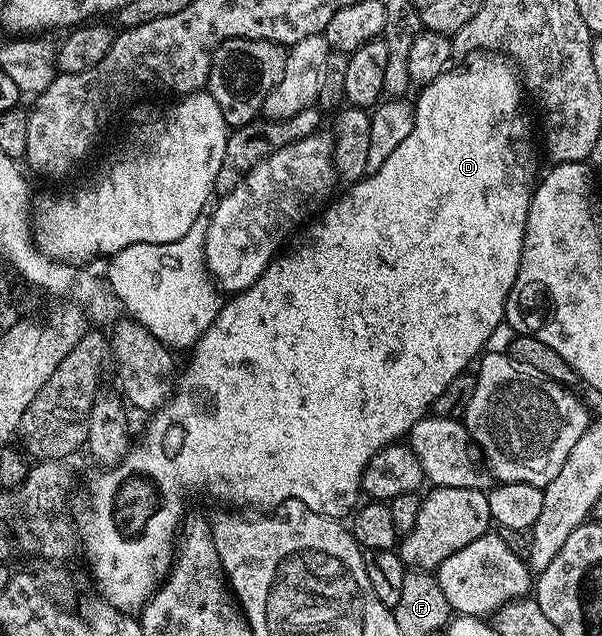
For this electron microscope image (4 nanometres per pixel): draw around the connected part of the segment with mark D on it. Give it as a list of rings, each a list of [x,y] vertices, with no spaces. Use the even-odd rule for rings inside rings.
[[[486,64],[484,66],[476,66],[462,72],[449,70],[440,75],[438,79],[430,84],[423,85],[418,96],[418,100],[414,102],[415,124],[414,129],[410,130],[405,141],[401,143],[386,158],[386,162],[378,168],[376,172],[365,175],[364,179],[356,181],[347,190],[341,191],[299,233],[300,241],[296,244],[293,252],[285,251],[278,254],[266,266],[266,270],[262,270],[262,274],[254,281],[249,288],[245,288],[242,292],[237,292],[231,297],[232,300],[220,313],[211,317],[210,323],[199,336],[196,341],[202,346],[196,348],[196,360],[189,366],[188,372],[178,372],[180,377],[180,392],[176,392],[176,400],[172,400],[172,408],[157,407],[151,413],[152,421],[148,424],[148,429],[144,432],[140,444],[133,443],[125,453],[122,460],[116,464],[118,471],[111,471],[110,474],[104,476],[105,480],[100,480],[104,489],[100,493],[100,500],[96,500],[96,516],[92,516],[92,520],[88,520],[88,556],[92,556],[89,560],[93,566],[97,567],[99,581],[95,591],[100,592],[104,600],[118,609],[129,614],[136,614],[143,609],[148,603],[148,592],[152,592],[152,584],[156,584],[156,580],[160,580],[160,572],[164,572],[164,564],[168,564],[168,532],[164,532],[164,528],[172,528],[172,524],[160,524],[160,492],[164,492],[164,488],[157,488],[154,483],[160,480],[160,484],[168,484],[168,488],[172,488],[172,484],[176,484],[176,488],[196,488],[196,484],[204,484],[204,488],[208,488],[208,492],[214,493],[214,501],[224,504],[237,504],[240,508],[276,508],[283,500],[288,500],[291,496],[304,496],[304,504],[309,513],[317,516],[335,516],[344,518],[349,515],[357,507],[358,501],[362,496],[361,484],[363,482],[363,472],[367,468],[367,464],[379,451],[382,451],[388,444],[397,443],[401,438],[407,437],[411,433],[415,424],[425,419],[432,411],[432,403],[434,398],[438,398],[438,394],[442,394],[442,390],[446,390],[446,386],[450,382],[454,382],[454,378],[465,375],[469,371],[468,363],[475,361],[477,357],[485,351],[488,339],[496,332],[499,324],[505,323],[504,307],[508,301],[510,290],[514,286],[514,278],[518,278],[518,266],[522,258],[522,246],[525,238],[525,224],[528,221],[529,202],[532,198],[536,177],[536,158],[534,156],[534,148],[530,140],[528,126],[520,108],[520,96],[522,97],[522,88],[517,75],[512,73],[502,64]],[[148,508],[154,508],[156,511],[156,520],[152,520],[152,516],[148,516]]]

